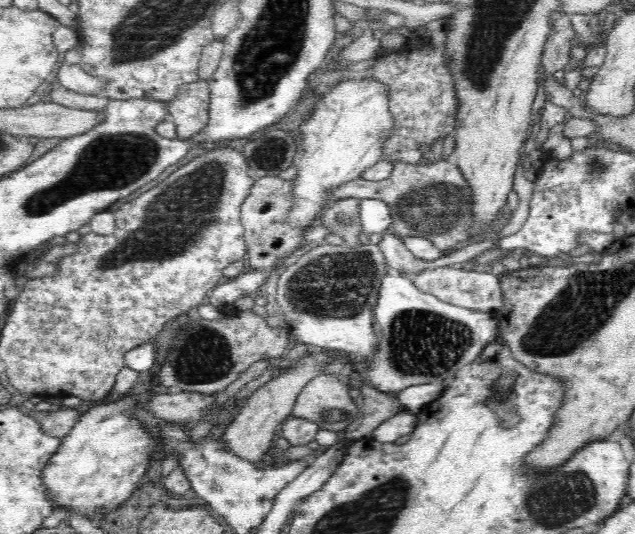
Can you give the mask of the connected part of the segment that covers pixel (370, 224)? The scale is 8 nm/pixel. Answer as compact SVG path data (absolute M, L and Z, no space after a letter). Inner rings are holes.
M362 199L359 206L361 234L371 236L385 233L392 226L392 214L389 206L378 199Z

